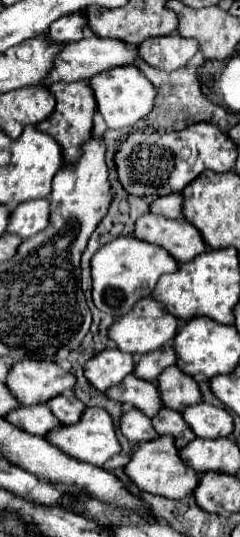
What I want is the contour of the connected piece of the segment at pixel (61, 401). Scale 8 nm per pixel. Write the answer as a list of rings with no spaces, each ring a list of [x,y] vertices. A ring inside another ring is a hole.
[[[56,396],[48,402],[48,406],[62,424],[76,424],[84,412],[82,402],[78,402],[78,398],[68,398],[68,396]]]

